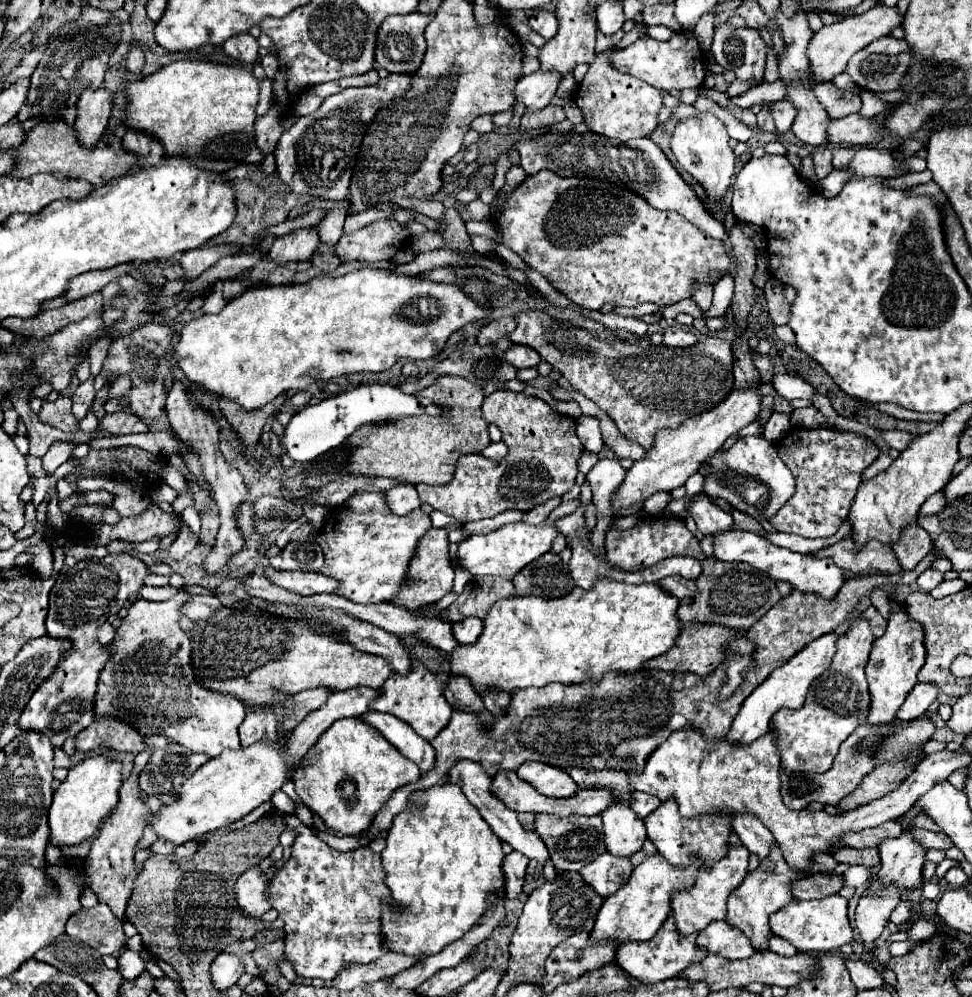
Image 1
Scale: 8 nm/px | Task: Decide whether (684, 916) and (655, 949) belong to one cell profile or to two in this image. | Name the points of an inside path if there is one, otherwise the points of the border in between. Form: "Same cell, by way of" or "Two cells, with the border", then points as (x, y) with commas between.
Two cells, with the border (671, 917), (674, 918), (677, 931), (682, 936), (689, 936), (693, 933), (697, 934)

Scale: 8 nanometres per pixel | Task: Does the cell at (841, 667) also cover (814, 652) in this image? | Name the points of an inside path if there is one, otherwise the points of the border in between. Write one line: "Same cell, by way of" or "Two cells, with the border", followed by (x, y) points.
Two cells, with the border (771, 719), (779, 709), (800, 709), (804, 707), (811, 683), (831, 666), (836, 653), (838, 636)

